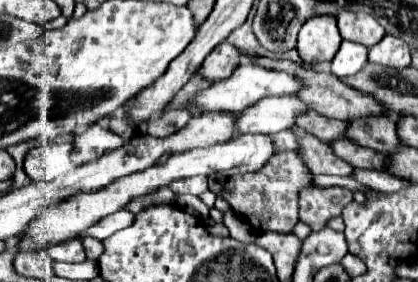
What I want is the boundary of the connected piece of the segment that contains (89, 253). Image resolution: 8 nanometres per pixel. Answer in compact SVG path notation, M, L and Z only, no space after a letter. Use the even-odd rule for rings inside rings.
M92 236L82 238L82 246L86 252L86 258L90 258L90 260L98 260L98 256L102 254L102 244L98 244L98 240Z

